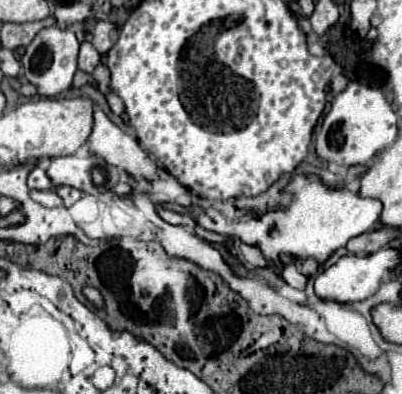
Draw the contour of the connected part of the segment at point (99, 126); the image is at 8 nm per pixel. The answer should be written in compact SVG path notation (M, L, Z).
M99 107L93 111L93 131L87 139L93 155L103 157L107 163L143 179L157 179L159 165L131 135L121 131Z

